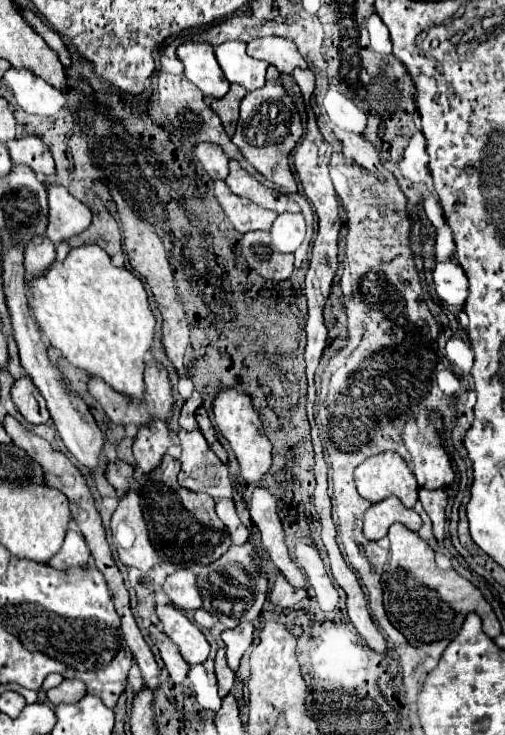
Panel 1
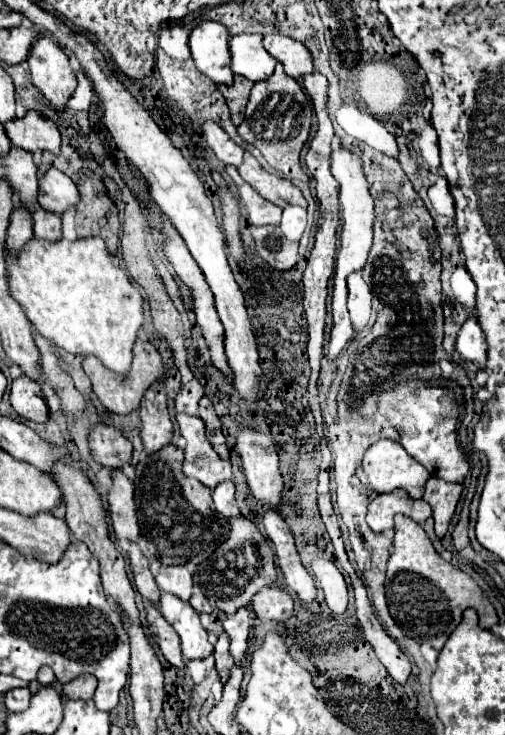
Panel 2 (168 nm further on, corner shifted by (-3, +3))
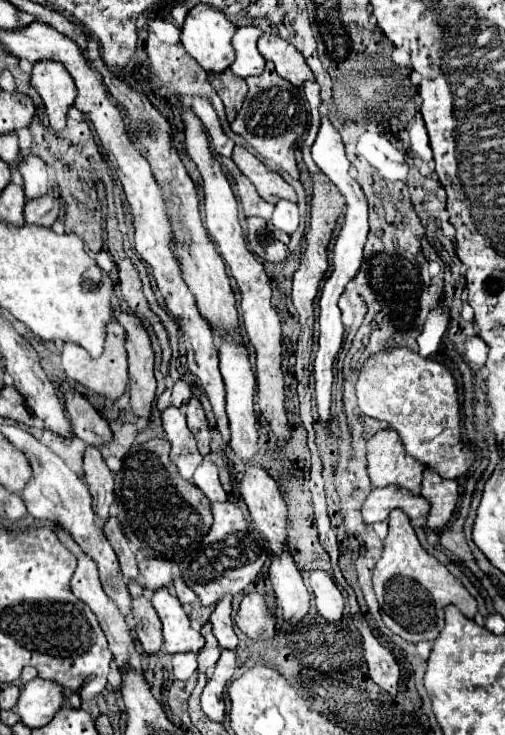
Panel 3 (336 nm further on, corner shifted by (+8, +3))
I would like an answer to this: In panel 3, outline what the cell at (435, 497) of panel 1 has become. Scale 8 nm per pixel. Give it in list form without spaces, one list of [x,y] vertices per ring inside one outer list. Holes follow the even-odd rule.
[[[425,469],[423,483],[421,483],[421,495],[431,503],[431,511],[427,515],[427,527],[429,529],[441,529],[449,523],[451,513],[457,505],[459,491],[455,479],[441,479],[435,471]]]

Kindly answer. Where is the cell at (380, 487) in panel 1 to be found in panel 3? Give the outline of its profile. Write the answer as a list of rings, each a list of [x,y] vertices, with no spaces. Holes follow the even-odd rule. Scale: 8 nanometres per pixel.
[[[377,431],[367,441],[367,475],[373,487],[399,485],[411,493],[419,493],[425,465],[403,451],[397,431]]]

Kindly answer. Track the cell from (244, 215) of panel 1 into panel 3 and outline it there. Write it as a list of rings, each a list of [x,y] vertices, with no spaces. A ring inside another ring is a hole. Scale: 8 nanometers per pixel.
[[[221,159],[221,161],[235,181],[235,193],[241,199],[241,207],[243,207],[245,217],[261,217],[261,219],[269,221],[271,213],[273,213],[273,205],[269,205],[267,201],[263,201],[257,195],[255,187],[249,183],[249,179],[241,171],[237,171],[237,165],[231,159]]]

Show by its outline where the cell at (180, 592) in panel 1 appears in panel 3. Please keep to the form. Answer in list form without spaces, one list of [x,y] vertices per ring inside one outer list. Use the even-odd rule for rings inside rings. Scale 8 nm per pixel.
[[[145,559],[139,563],[141,583],[145,589],[157,591],[173,585],[173,563],[167,559]]]

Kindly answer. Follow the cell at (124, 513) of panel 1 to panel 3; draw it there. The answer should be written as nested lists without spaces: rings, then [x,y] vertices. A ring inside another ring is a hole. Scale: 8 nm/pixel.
[[[87,447],[83,463],[85,477],[93,495],[93,511],[105,523],[105,519],[109,519],[109,507],[115,503],[113,473],[105,465],[105,459],[97,447]]]

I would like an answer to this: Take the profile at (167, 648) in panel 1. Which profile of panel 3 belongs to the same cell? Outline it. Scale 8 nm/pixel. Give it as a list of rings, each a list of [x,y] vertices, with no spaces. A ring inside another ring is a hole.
[[[129,583],[129,593],[133,599],[133,613],[135,613],[135,633],[143,645],[145,653],[157,653],[163,647],[161,635],[161,621],[157,611],[153,609],[151,601],[143,597],[143,587],[139,583]]]

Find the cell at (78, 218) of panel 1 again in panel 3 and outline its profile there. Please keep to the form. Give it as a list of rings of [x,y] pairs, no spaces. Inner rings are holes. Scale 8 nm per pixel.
[[[27,157],[19,165],[19,171],[25,181],[25,197],[27,199],[37,199],[37,197],[47,195],[47,191],[49,191],[47,167],[39,157]]]

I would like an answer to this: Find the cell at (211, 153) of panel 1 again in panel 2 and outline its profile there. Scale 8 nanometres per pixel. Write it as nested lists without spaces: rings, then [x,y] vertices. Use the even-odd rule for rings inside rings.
[[[206,121],[204,127],[204,137],[208,141],[208,145],[212,147],[212,151],[216,153],[216,157],[224,163],[224,165],[240,165],[242,163],[242,155],[244,149],[238,147],[222,129],[220,125],[216,125],[214,121]]]

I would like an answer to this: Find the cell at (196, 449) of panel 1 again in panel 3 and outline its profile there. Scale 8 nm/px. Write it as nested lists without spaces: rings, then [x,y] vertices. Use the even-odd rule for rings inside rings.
[[[169,407],[161,413],[163,429],[171,441],[171,461],[177,465],[179,475],[191,481],[195,469],[203,463],[203,455],[197,449],[197,441],[187,427],[185,413],[177,407]]]

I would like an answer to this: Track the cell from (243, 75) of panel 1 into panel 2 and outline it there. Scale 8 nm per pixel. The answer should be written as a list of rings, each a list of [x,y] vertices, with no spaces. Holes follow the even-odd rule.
[[[242,33],[230,39],[232,71],[250,81],[264,81],[274,73],[276,59],[264,49],[262,35]]]

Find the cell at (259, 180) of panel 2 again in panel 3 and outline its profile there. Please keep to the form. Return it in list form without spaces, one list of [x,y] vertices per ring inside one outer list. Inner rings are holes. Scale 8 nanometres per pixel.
[[[235,145],[233,149],[233,161],[239,167],[239,171],[251,179],[251,183],[255,185],[257,193],[271,205],[279,203],[281,199],[287,201],[297,201],[297,193],[293,191],[293,187],[273,169],[265,167],[255,155],[251,155],[245,147]]]

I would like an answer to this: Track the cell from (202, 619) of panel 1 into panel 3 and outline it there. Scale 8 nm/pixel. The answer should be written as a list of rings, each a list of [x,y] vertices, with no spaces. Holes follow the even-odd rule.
[[[179,577],[175,579],[175,585],[173,585],[173,587],[175,587],[177,599],[179,599],[181,603],[195,603],[195,601],[197,601],[197,595],[195,595],[189,587],[185,587],[185,583],[183,583]]]

